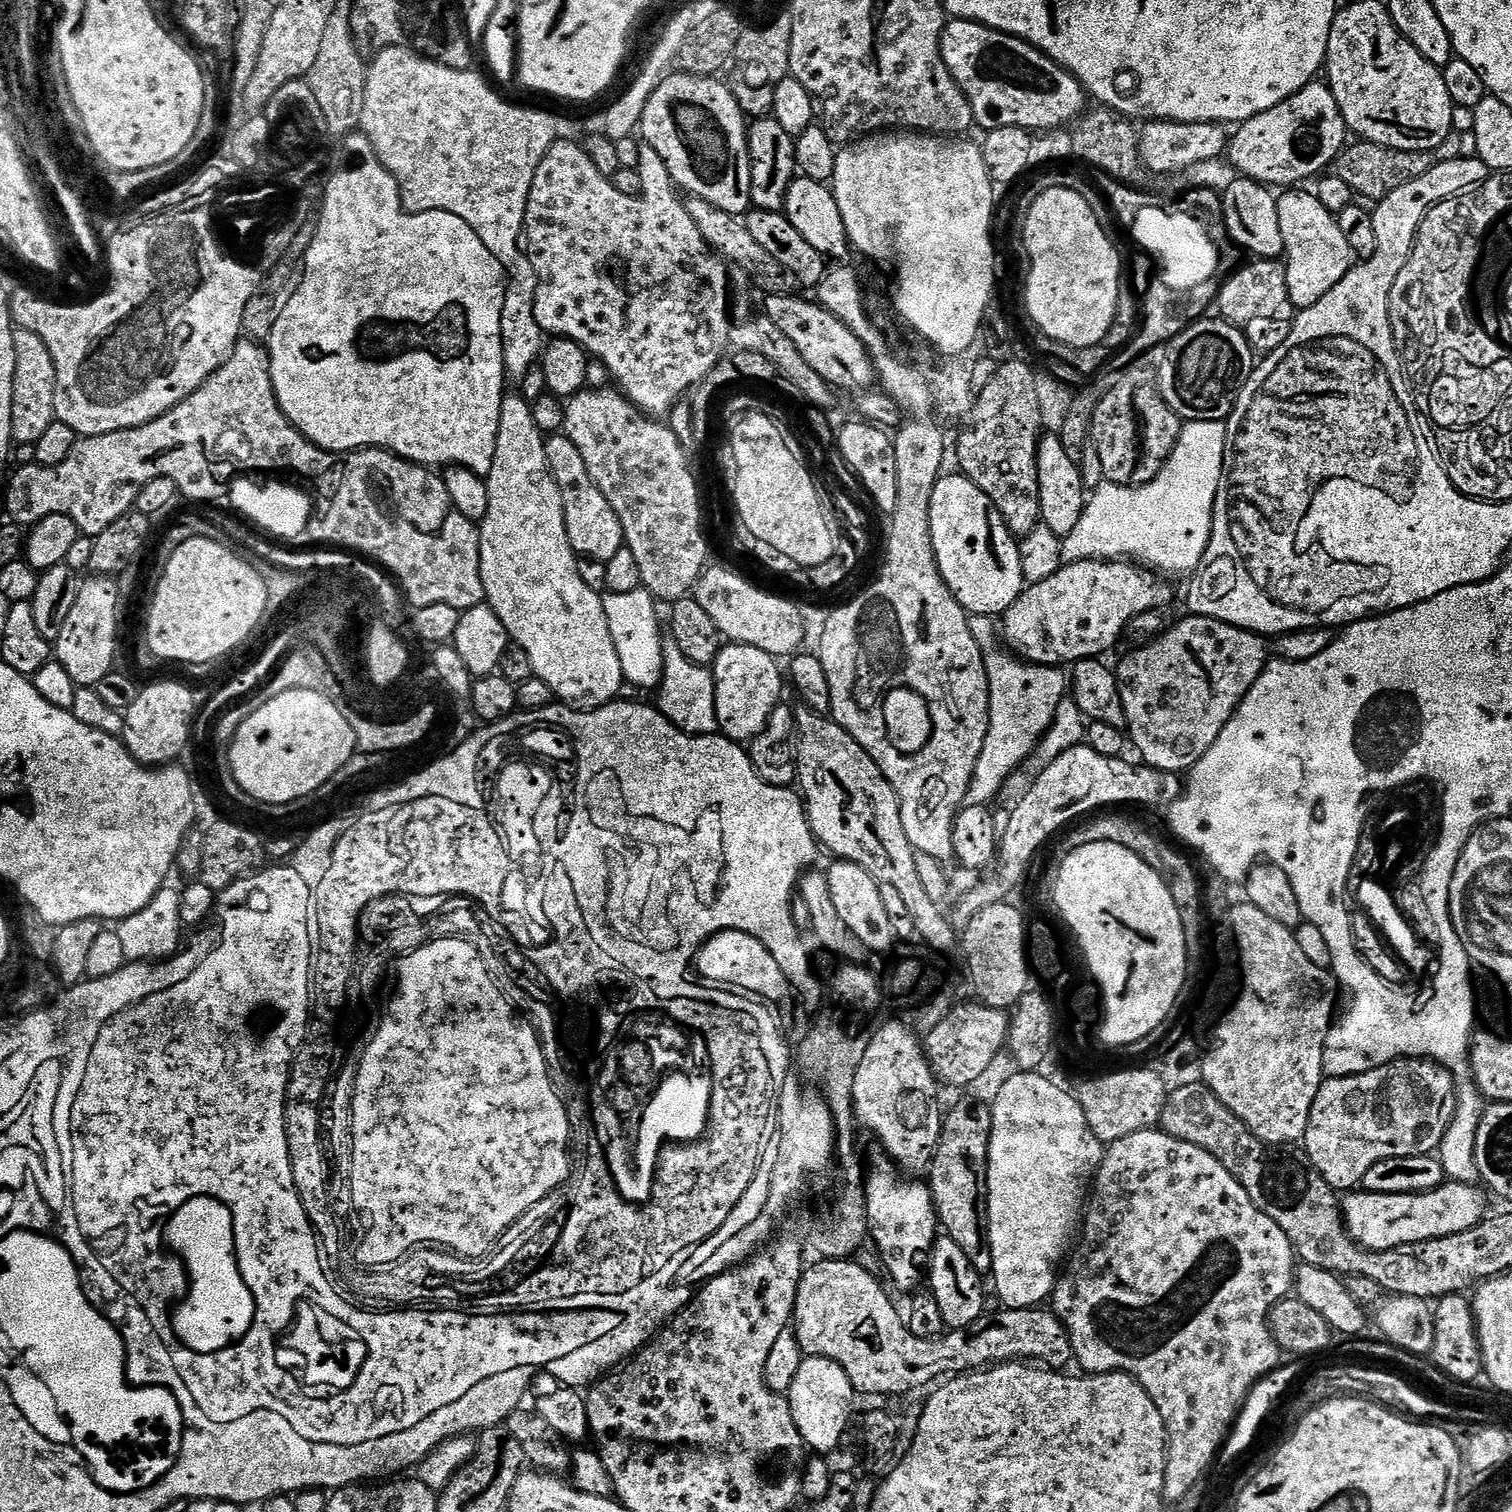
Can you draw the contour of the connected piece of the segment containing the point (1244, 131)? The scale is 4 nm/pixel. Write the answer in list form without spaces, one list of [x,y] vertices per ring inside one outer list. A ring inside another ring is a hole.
[[[1313,82],[1278,106],[1243,121],[1231,133],[1226,159],[1241,177],[1288,190],[1303,185],[1303,180],[1319,177],[1346,147],[1344,136],[1346,125],[1334,94],[1327,83]]]

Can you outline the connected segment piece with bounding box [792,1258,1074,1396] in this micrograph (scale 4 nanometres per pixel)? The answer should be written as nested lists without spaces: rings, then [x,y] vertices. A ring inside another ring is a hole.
[[[817,1259],[817,1264],[809,1263],[804,1269],[802,1278],[798,1282],[798,1294],[796,1295],[796,1305],[792,1311],[792,1318],[794,1321],[794,1331],[798,1338],[798,1346],[804,1352],[805,1356],[821,1356],[822,1358],[830,1358],[834,1362],[838,1362],[842,1366],[842,1370],[846,1370],[846,1378],[850,1378],[853,1389],[857,1393],[865,1392],[868,1396],[904,1396],[907,1392],[916,1392],[919,1388],[924,1388],[931,1382],[935,1376],[940,1376],[943,1372],[947,1374],[967,1374],[973,1370],[983,1370],[989,1366],[998,1364],[1006,1364],[1009,1362],[1039,1362],[1041,1365],[1047,1366],[1053,1370],[1067,1369],[1067,1364],[1073,1363],[1074,1357],[1072,1355],[1072,1343],[1068,1337],[1068,1331],[1063,1322],[1056,1317],[1056,1313],[1044,1306],[1037,1306],[1035,1308],[1005,1308],[1001,1307],[1000,1312],[989,1311],[987,1314],[979,1316],[969,1328],[953,1328],[945,1331],[937,1339],[923,1340],[915,1337],[909,1332],[905,1317],[898,1309],[892,1305],[890,1297],[884,1293],[882,1285],[876,1281],[876,1276],[872,1272],[867,1272],[860,1264],[855,1264],[855,1259]]]

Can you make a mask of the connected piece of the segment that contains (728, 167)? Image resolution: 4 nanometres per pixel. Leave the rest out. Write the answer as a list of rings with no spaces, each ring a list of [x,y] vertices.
[[[679,70],[673,71],[671,74],[665,75],[660,81],[660,85],[650,94],[649,101],[646,102],[645,112],[641,116],[639,131],[644,131],[642,135],[643,143],[649,144],[661,155],[662,161],[666,164],[666,168],[672,175],[672,181],[676,186],[685,188],[685,193],[702,198],[706,202],[710,202],[714,206],[718,206],[718,210],[726,210],[726,214],[734,214],[743,217],[745,213],[752,208],[752,199],[750,198],[750,150],[748,149],[748,124],[742,109],[739,108],[738,102],[735,101],[734,94],[731,93],[729,85],[720,78],[710,76],[691,76],[688,72]]]

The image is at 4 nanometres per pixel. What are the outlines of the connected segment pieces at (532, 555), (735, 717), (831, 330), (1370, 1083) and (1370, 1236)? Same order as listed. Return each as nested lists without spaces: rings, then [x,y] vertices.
[[[519,394],[505,395],[502,402],[502,414],[498,422],[498,442],[494,446],[494,466],[490,466],[490,474],[486,477],[488,485],[488,497],[490,506],[486,510],[486,518],[479,521],[480,530],[480,569],[482,570],[482,582],[484,583],[484,598],[489,606],[502,618],[502,626],[506,626],[511,643],[517,648],[526,650],[530,654],[530,666],[532,675],[537,680],[546,682],[550,686],[553,697],[559,703],[566,704],[581,712],[590,712],[594,708],[601,708],[604,704],[611,704],[621,695],[620,687],[625,687],[626,681],[622,672],[622,665],[618,660],[618,650],[614,646],[614,639],[610,634],[610,625],[607,622],[606,611],[603,609],[601,593],[590,590],[586,583],[582,582],[579,574],[578,557],[570,546],[570,538],[566,534],[566,518],[562,510],[562,494],[558,490],[558,482],[554,482],[552,471],[546,462],[546,436],[540,432],[534,422],[534,414],[529,401],[523,400]]]
[[[728,642],[721,647],[710,669],[714,680],[717,726],[728,739],[751,742],[762,734],[770,722],[770,714],[774,714],[782,702],[783,696],[780,695],[784,692],[784,684],[786,688],[781,665],[779,668],[776,664],[779,664],[777,657],[766,654],[766,650],[758,650],[758,646]]]
[[[772,294],[767,297],[763,311],[794,342],[798,354],[806,358],[807,364],[822,374],[822,378],[837,390],[859,393],[861,390],[868,390],[877,383],[876,371],[872,365],[872,359],[868,357],[868,348],[834,314],[830,314],[824,305],[819,302],[811,304],[808,300],[799,300],[796,296],[784,296],[785,294]]]
[[[1405,1056],[1362,1074],[1327,1077],[1320,1085],[1318,1098],[1314,1098],[1302,1148],[1328,1185],[1337,1193],[1344,1194],[1363,1181],[1366,1170],[1370,1170],[1374,1162],[1386,1158],[1433,1155],[1444,1140],[1455,1113],[1456,1082],[1453,1076],[1434,1060]]]
[[[1445,1182],[1429,1192],[1410,1194],[1378,1194],[1352,1190],[1342,1200],[1344,1225],[1356,1244],[1369,1248],[1372,1252],[1394,1250],[1398,1246],[1426,1242],[1450,1234],[1462,1234],[1462,1230],[1478,1226],[1489,1215],[1489,1197],[1478,1189],[1476,1184]]]

